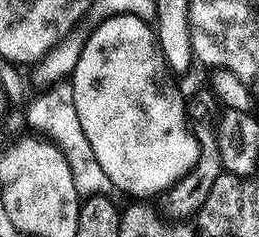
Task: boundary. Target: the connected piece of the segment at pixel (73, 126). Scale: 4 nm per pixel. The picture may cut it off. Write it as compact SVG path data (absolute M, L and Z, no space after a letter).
M59 83L48 90L40 91L37 96L27 110L27 122L36 135L52 142L65 156L80 199L84 200L101 194L110 195L113 190L111 181L109 176L102 171L101 164L98 163L97 156L93 153L92 145L89 144L85 132L82 131L70 83Z

